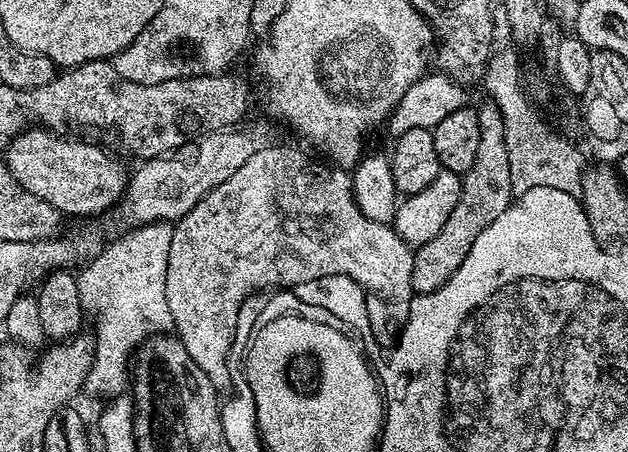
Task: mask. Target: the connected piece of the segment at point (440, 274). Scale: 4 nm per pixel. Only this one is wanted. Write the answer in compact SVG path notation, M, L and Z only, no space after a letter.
M484 100L481 106L477 105L475 112L480 129L478 153L470 172L462 176L462 196L458 196L454 212L450 212L446 224L438 228L438 236L434 236L430 244L422 244L415 251L412 288L416 294L429 294L442 288L442 284L446 284L446 280L458 272L474 240L478 240L478 236L482 236L482 232L486 232L486 228L490 228L490 224L494 224L494 220L498 220L498 216L502 216L502 212L506 212L506 208L514 201L502 113L491 100Z

